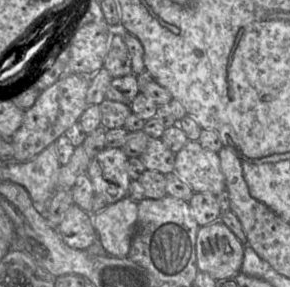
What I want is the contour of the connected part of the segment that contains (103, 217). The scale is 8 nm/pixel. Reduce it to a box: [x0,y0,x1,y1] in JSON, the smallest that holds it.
[92,196,138,257]

